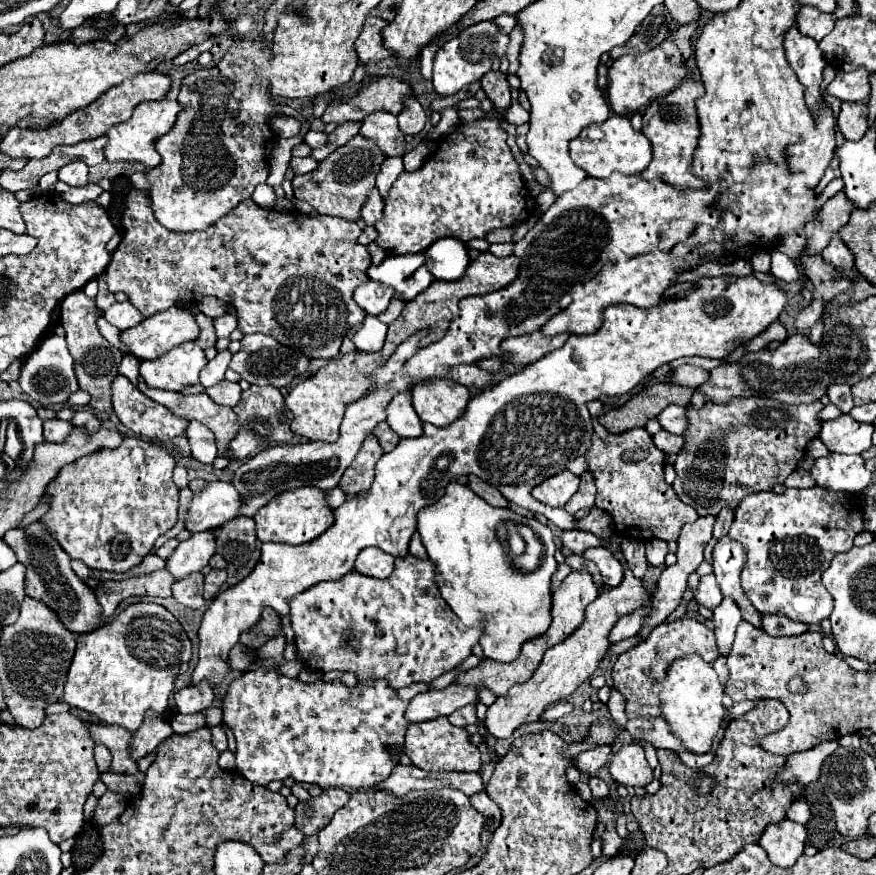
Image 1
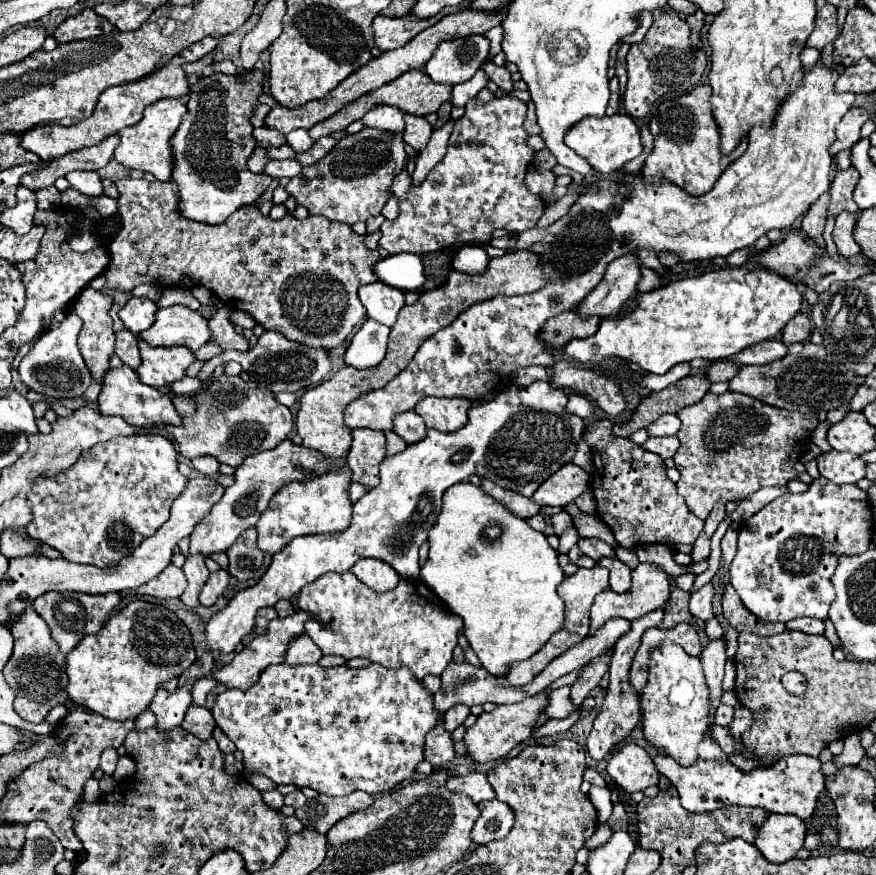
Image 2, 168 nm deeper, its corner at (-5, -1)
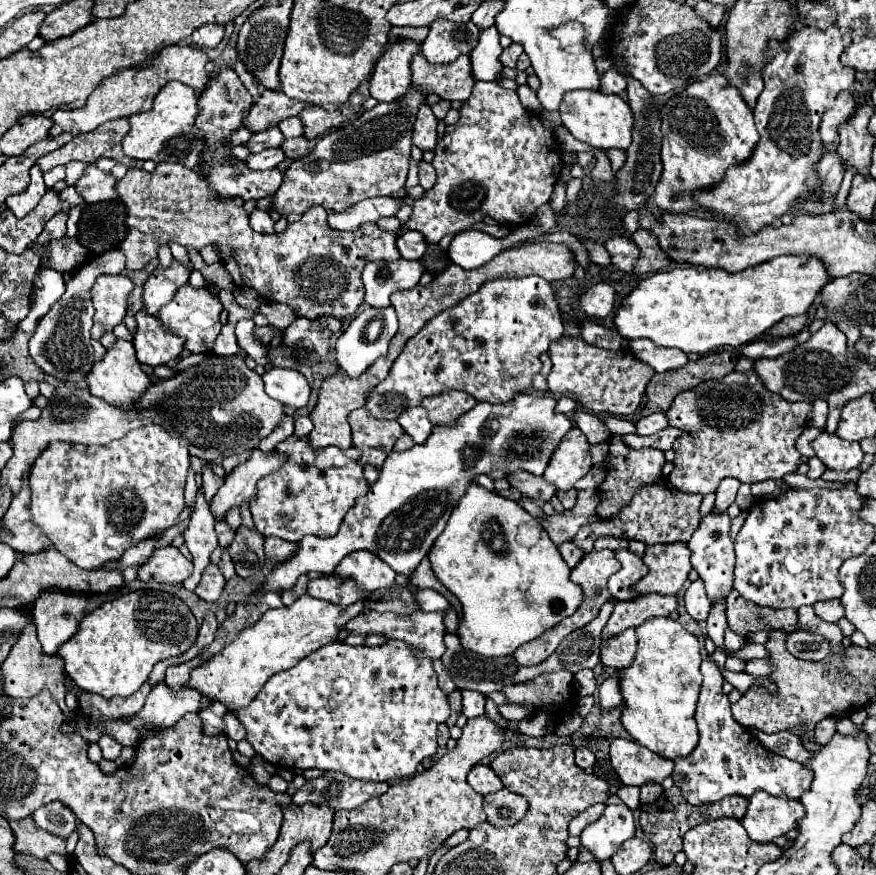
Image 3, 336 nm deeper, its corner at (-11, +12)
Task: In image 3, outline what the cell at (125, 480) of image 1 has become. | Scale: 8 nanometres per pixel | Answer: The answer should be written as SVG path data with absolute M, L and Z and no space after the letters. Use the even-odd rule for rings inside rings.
M145 425L119 441L107 445L81 445L51 441L31 467L31 515L33 523L51 543L77 567L95 571L105 563L119 561L121 555L143 539L157 537L177 525L185 509L185 479L189 471L189 451L183 441L167 433L161 425Z

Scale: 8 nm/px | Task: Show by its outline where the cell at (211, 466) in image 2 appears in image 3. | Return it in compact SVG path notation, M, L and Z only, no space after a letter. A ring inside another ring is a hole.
M203 467L203 489L205 489L207 503L211 503L211 499L215 497L221 485L223 485L223 477L217 477L209 467Z

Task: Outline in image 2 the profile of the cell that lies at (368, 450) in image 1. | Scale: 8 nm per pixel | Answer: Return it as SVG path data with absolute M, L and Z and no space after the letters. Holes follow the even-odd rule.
M355 430L353 444L347 454L347 466L351 468L351 482L375 488L379 484L379 462L383 458L385 458L383 432Z

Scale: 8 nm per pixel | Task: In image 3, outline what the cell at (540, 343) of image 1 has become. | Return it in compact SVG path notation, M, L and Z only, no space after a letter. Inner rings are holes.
M597 283L589 287L581 297L581 307L589 317L603 319L613 311L615 289L609 283Z

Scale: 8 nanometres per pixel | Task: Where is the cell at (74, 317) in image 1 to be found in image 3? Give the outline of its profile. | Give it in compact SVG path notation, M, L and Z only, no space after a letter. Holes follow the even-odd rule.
M119 273L119 275L99 275L93 285L93 339L99 339L105 331L113 331L119 325L127 311L127 297L133 291L133 281Z

